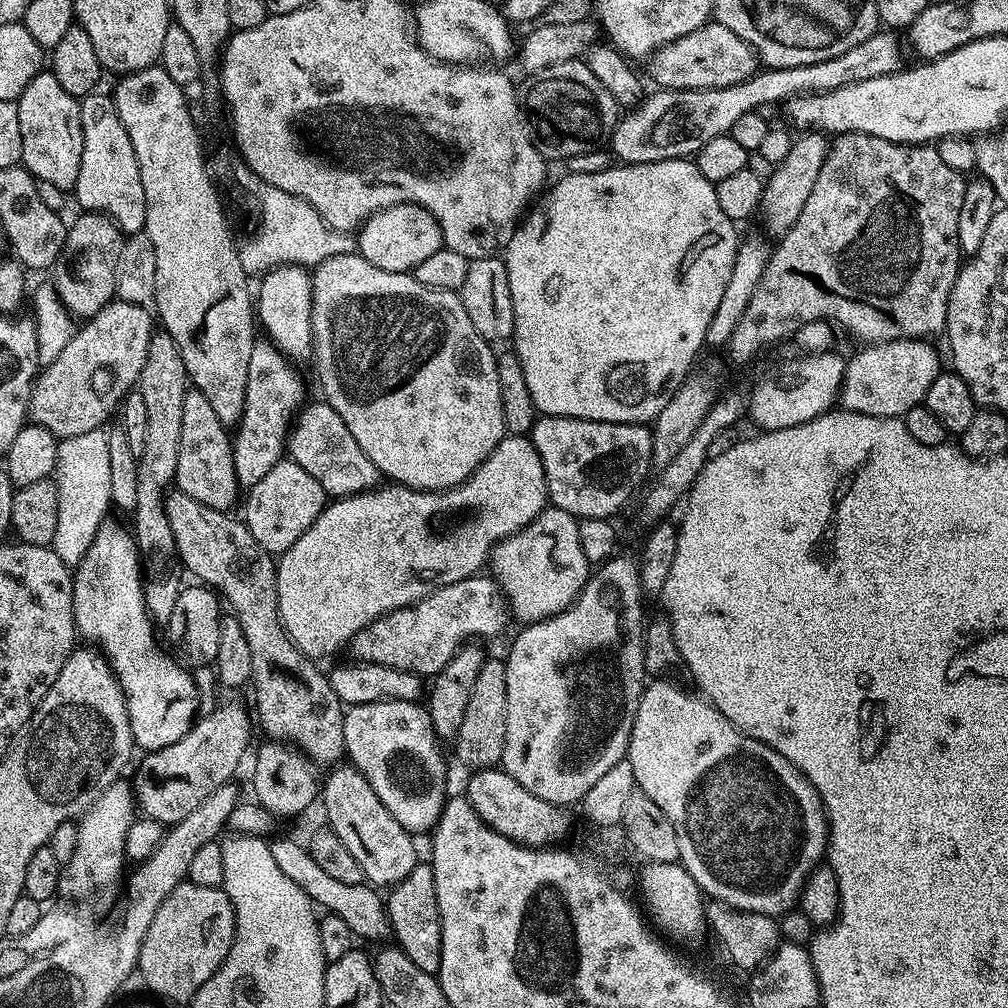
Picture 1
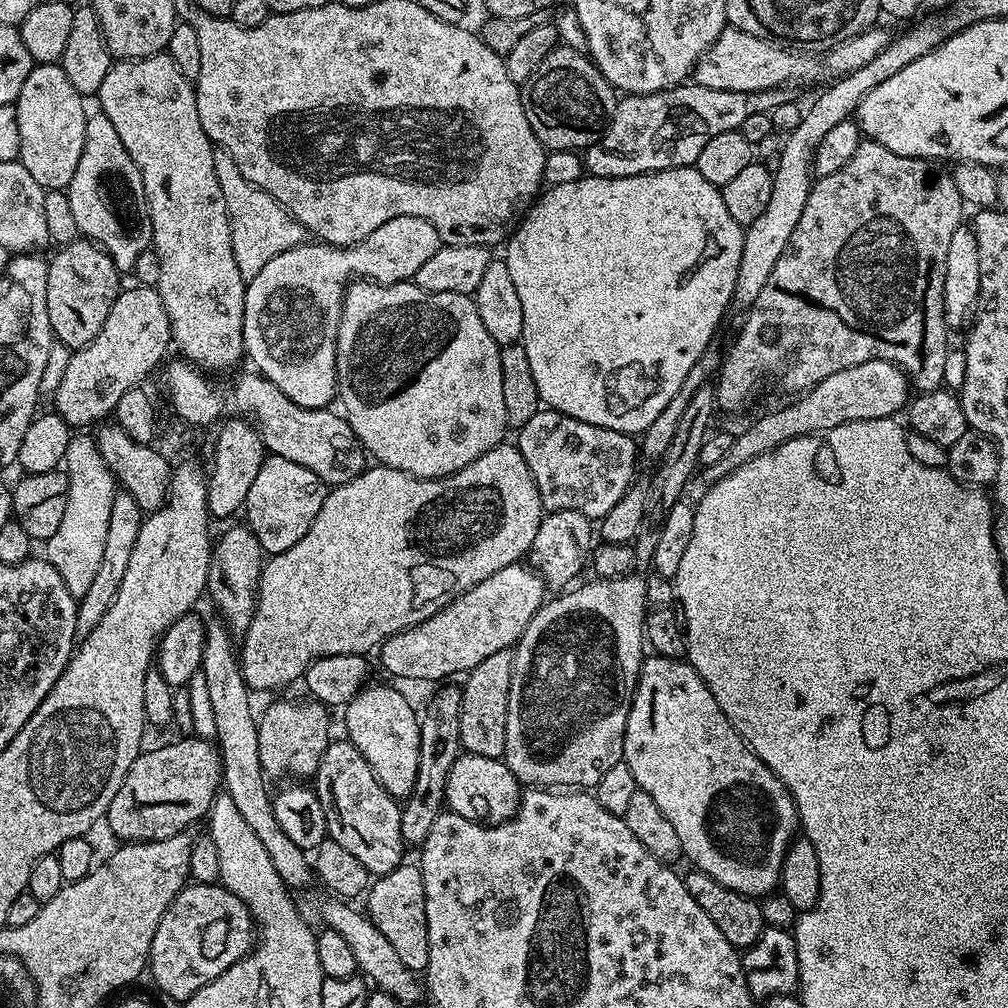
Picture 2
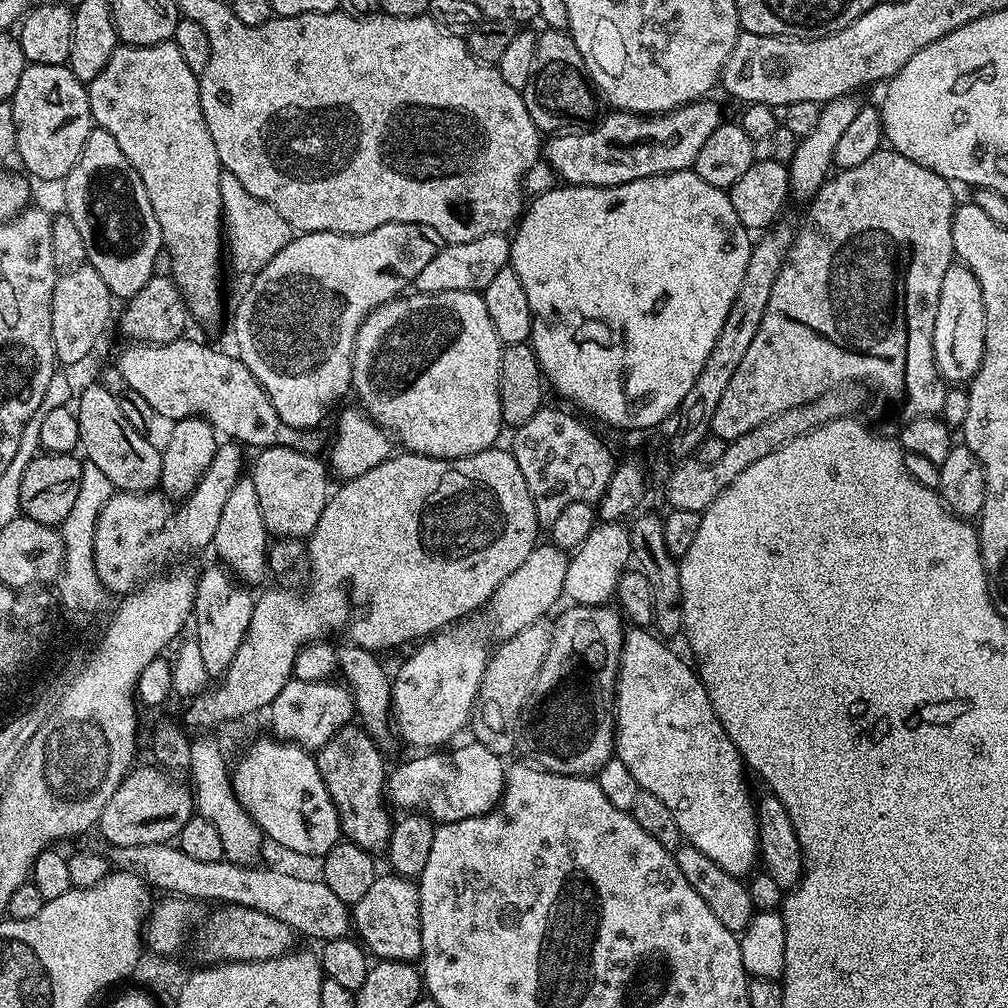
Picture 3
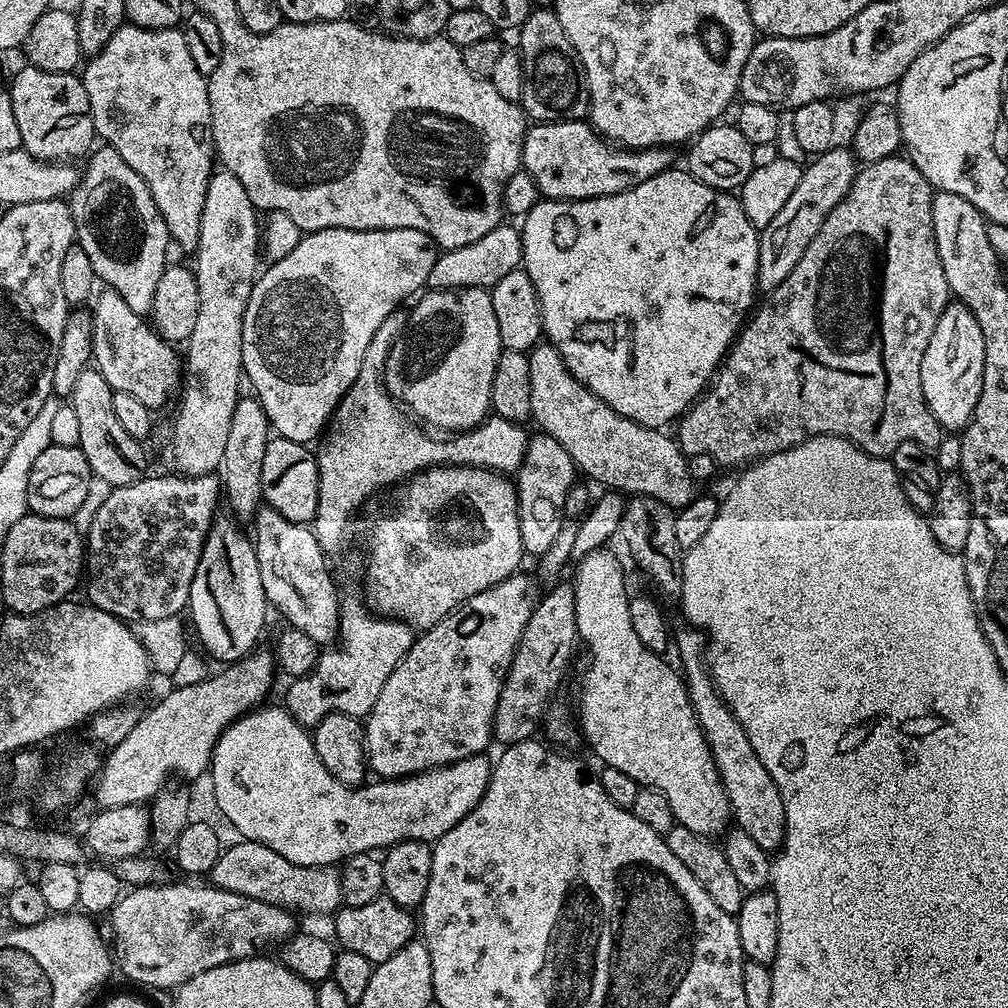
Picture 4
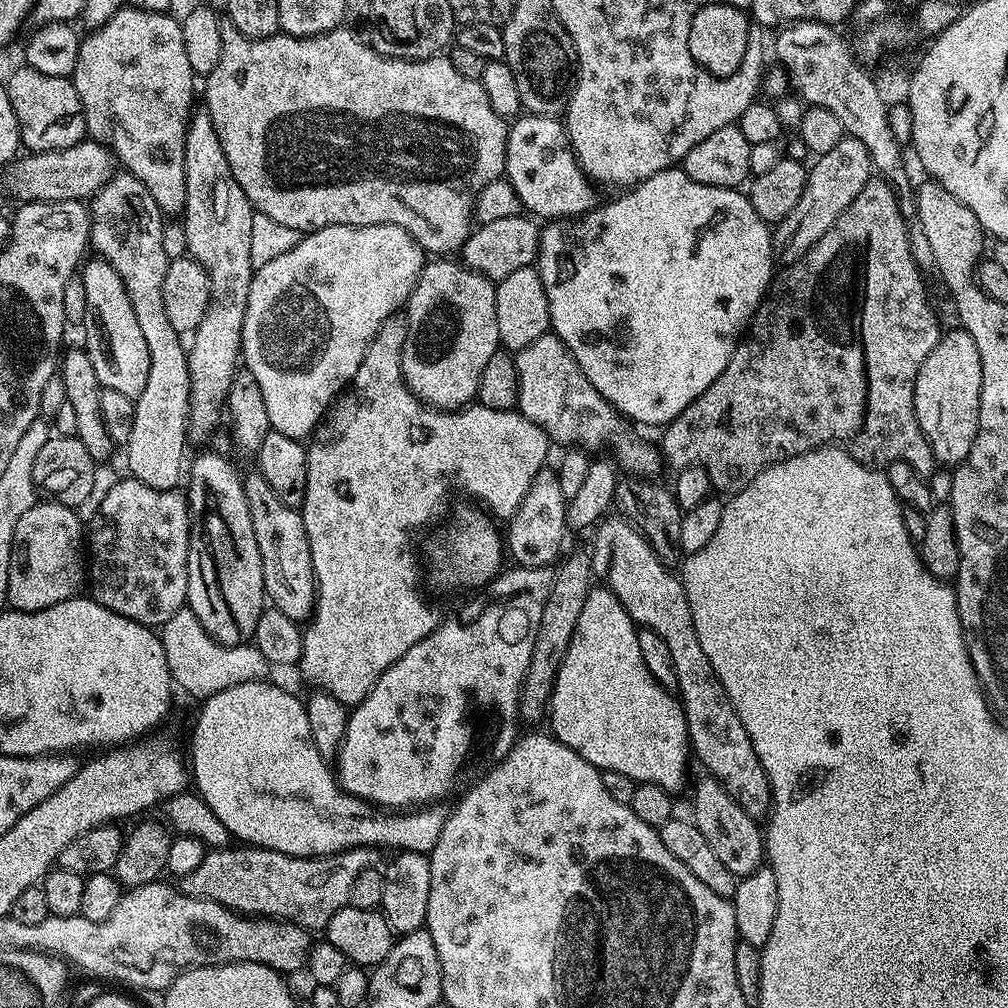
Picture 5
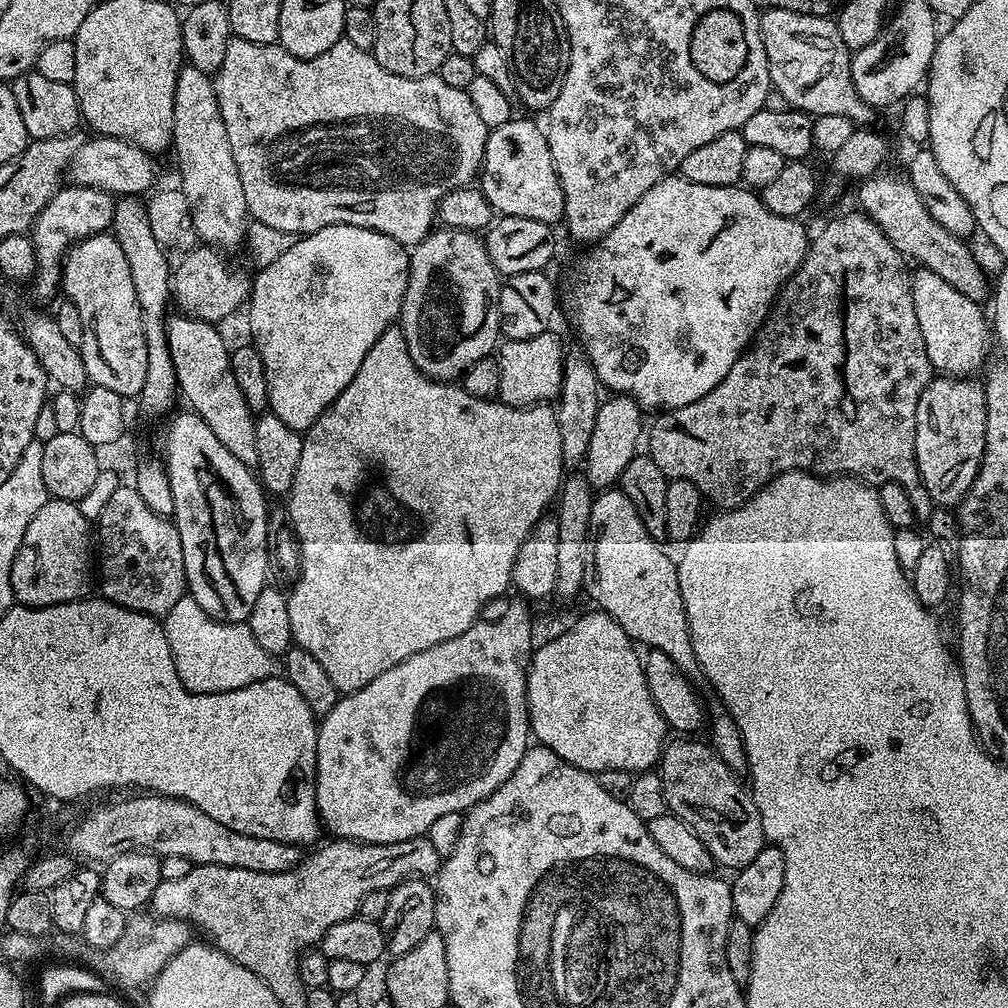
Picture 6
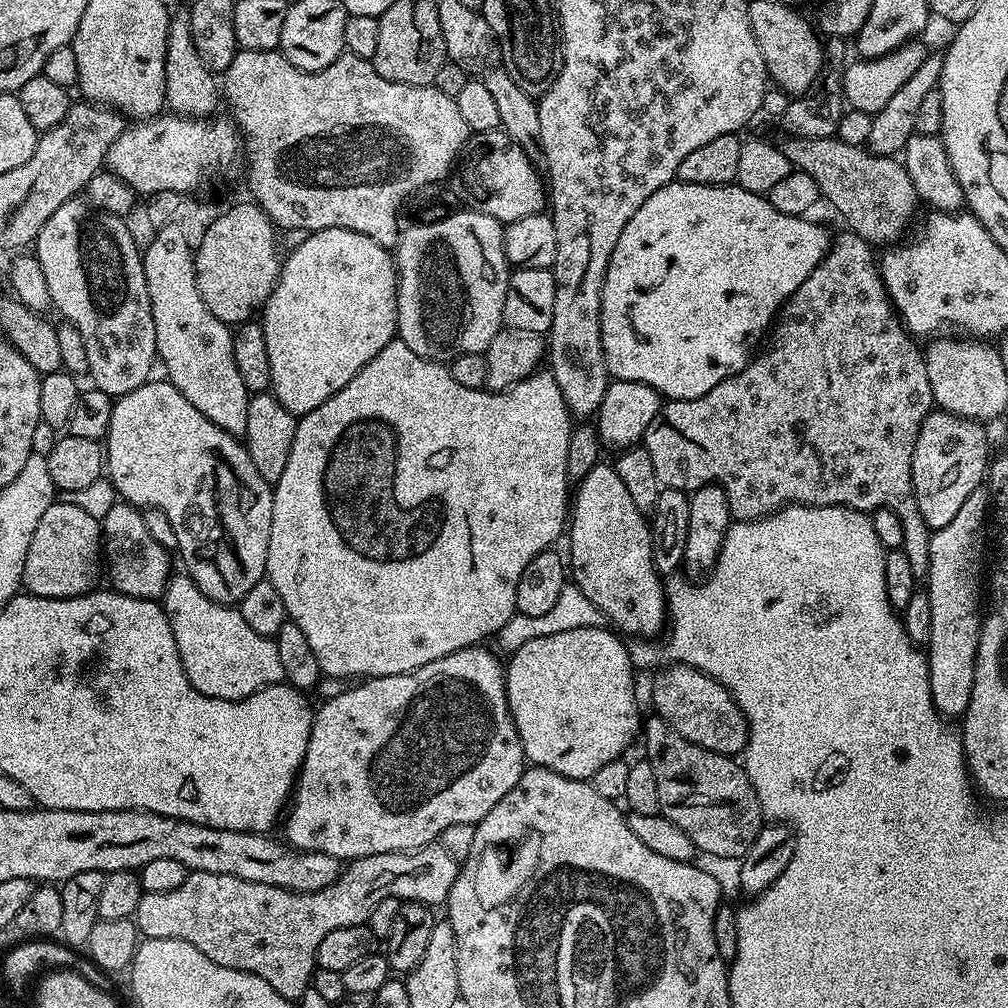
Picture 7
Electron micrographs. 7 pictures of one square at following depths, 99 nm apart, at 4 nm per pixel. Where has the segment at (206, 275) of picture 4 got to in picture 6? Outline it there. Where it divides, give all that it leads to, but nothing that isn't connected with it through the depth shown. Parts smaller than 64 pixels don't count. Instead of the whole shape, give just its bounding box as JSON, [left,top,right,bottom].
[171,63,250,250]

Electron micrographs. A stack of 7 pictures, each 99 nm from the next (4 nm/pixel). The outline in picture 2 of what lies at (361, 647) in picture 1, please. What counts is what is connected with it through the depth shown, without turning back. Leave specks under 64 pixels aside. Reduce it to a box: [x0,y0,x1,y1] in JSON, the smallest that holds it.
[378,563,546,682]

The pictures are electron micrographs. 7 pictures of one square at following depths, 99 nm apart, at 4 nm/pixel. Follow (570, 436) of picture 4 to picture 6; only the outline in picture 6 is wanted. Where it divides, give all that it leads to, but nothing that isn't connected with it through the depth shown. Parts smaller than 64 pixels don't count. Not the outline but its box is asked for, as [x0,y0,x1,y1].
[495,330,566,408]

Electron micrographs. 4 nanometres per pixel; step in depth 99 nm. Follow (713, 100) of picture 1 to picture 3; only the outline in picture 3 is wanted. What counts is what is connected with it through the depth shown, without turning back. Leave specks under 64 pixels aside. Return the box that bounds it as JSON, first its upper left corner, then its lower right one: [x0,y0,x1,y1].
[542,98,722,186]

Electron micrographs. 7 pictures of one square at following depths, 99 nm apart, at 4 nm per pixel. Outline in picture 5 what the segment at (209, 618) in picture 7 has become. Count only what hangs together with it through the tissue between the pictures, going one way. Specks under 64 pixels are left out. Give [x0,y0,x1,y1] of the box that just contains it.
[158,606,269,698]

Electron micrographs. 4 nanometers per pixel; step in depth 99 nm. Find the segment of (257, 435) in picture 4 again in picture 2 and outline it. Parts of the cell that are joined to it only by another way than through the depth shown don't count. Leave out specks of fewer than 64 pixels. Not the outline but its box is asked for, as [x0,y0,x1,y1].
[207,522,266,638]

